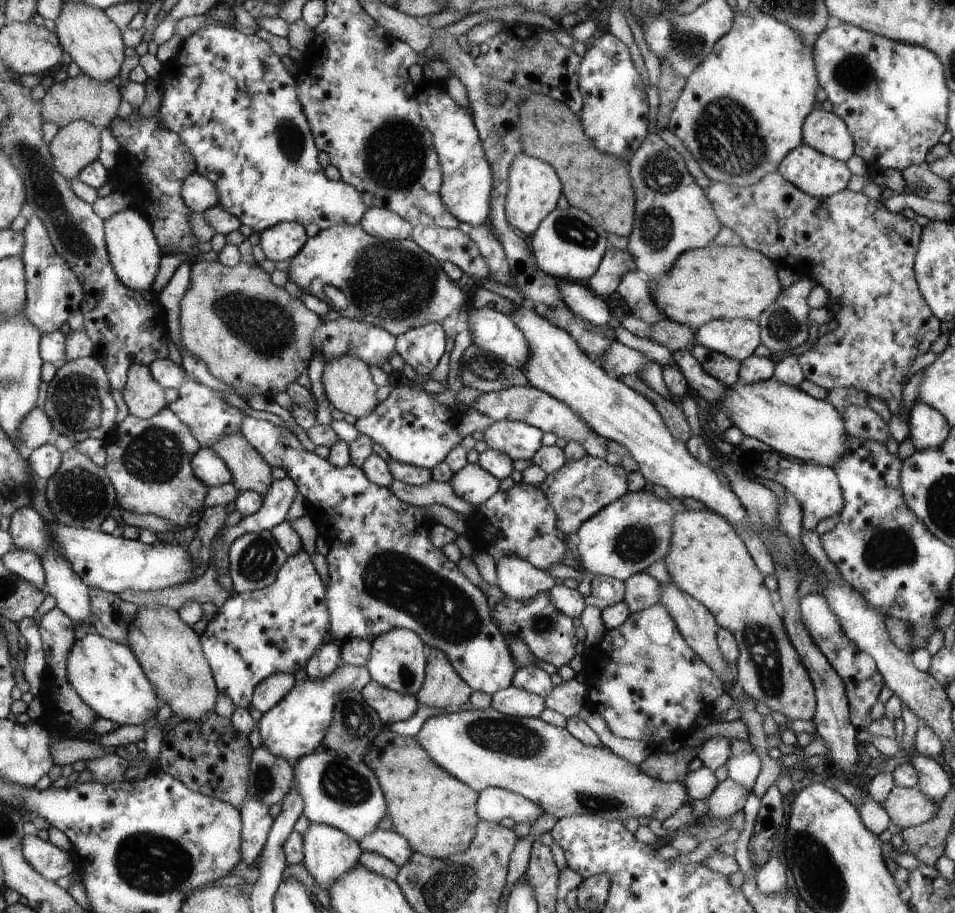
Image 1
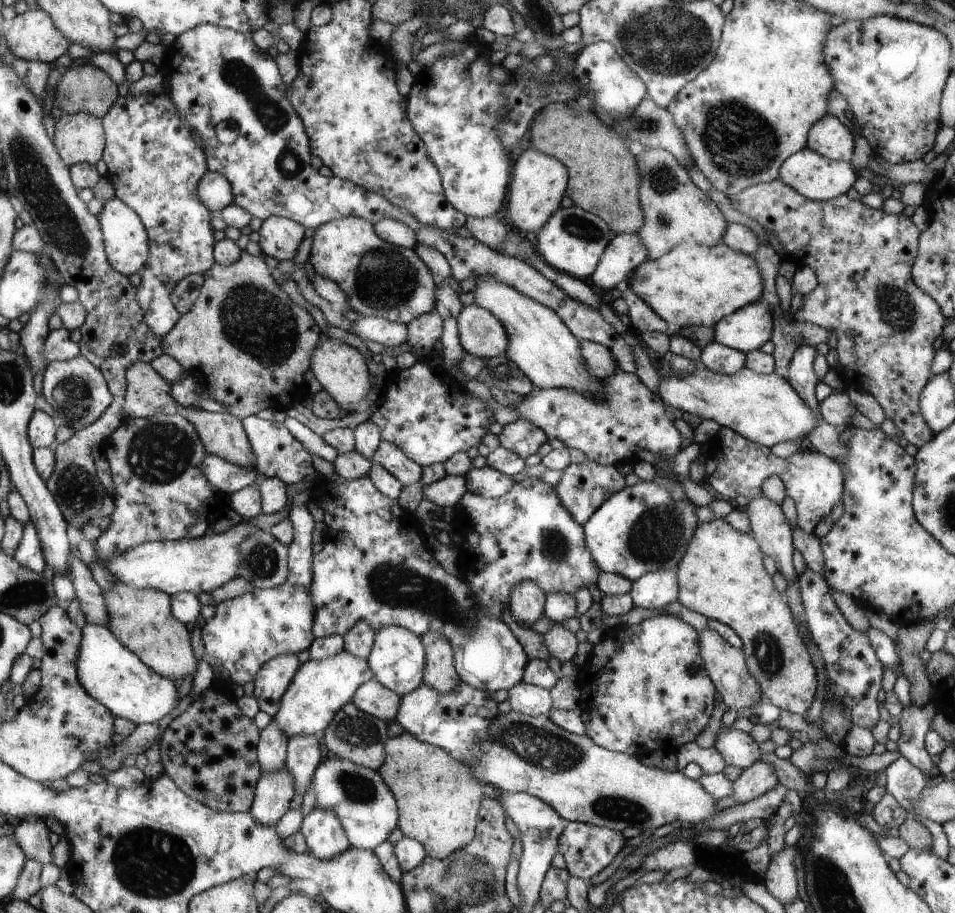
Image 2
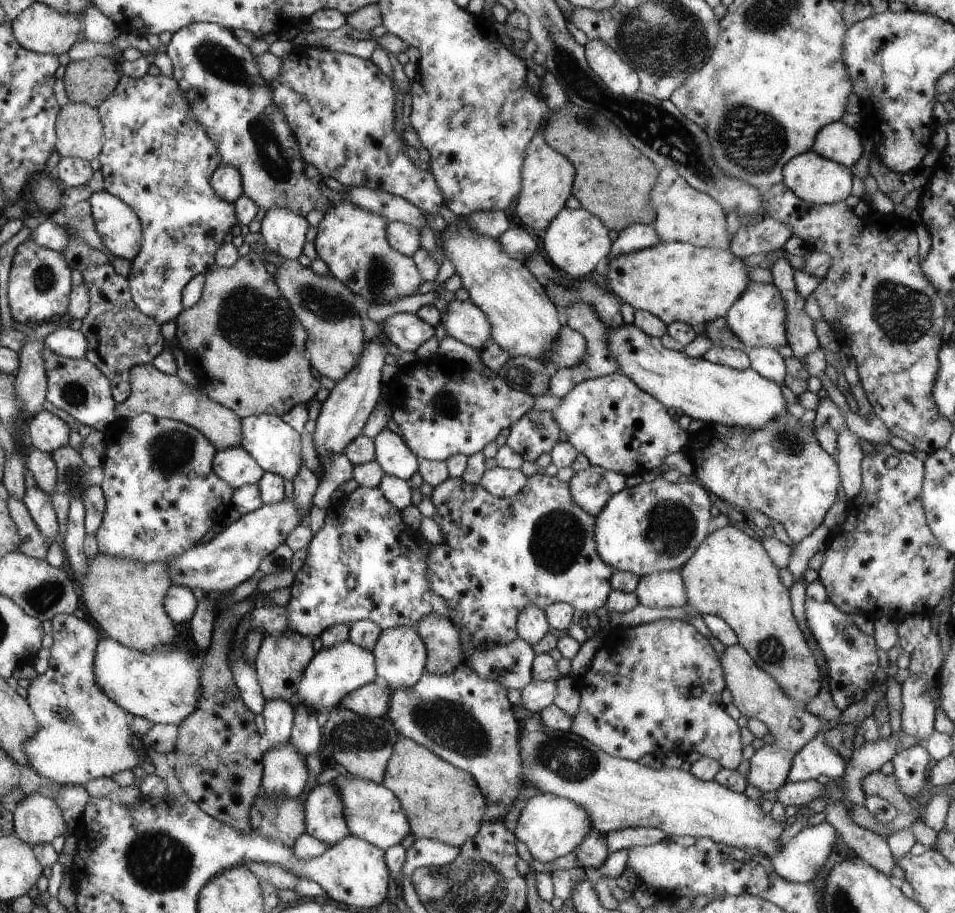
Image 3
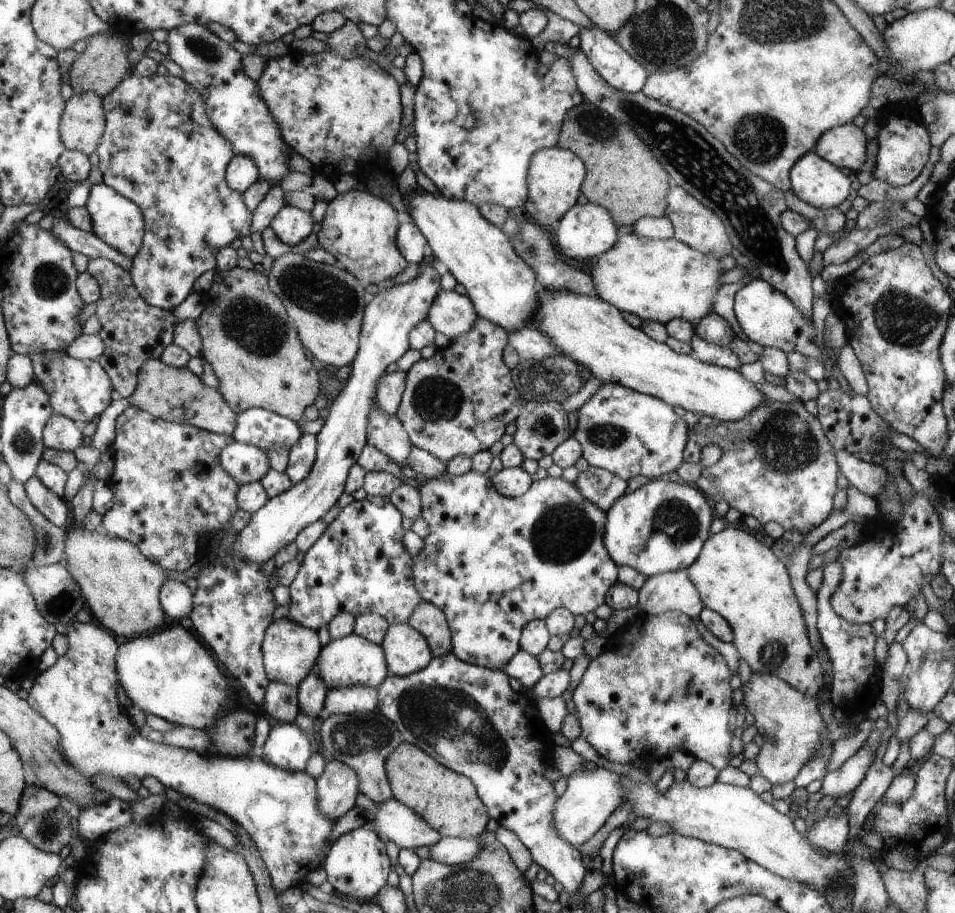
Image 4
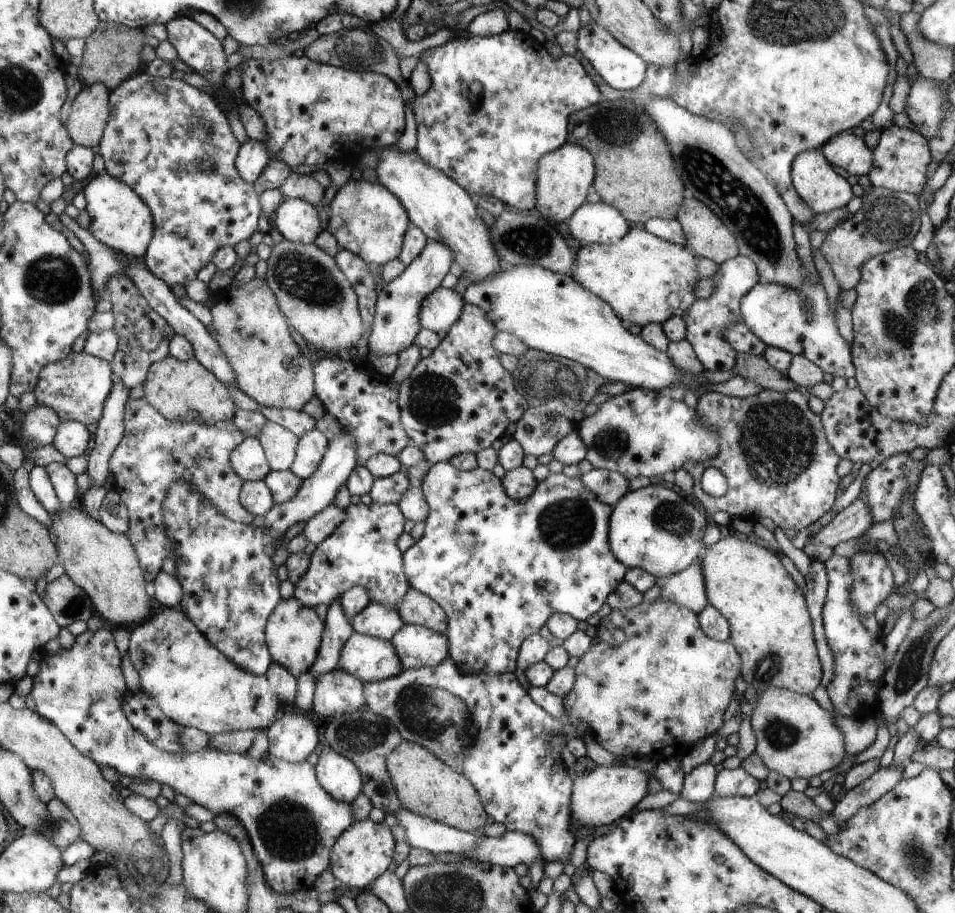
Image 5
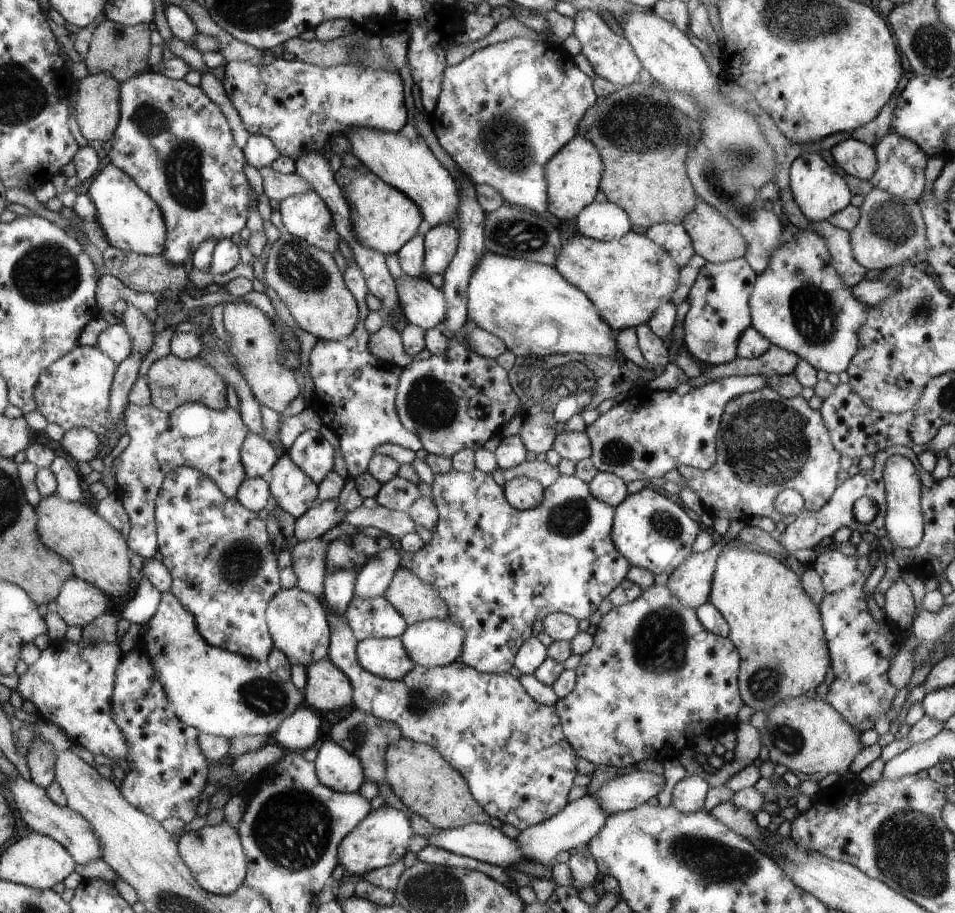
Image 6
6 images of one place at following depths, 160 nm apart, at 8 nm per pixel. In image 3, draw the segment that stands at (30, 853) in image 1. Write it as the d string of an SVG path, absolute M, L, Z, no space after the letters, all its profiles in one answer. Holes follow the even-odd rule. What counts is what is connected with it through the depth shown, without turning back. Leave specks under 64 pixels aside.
M38 791L18 801L12 814L15 835L33 848L40 843L51 843L56 836L68 832L68 824L54 798Z

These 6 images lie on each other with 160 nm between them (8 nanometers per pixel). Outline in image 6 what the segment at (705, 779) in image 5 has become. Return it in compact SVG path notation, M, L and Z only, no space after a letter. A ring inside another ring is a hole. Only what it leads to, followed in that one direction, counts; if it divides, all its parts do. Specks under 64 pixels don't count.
M693 775L677 782L671 792L670 806L683 813L693 813L704 808L706 792L710 789L705 778Z

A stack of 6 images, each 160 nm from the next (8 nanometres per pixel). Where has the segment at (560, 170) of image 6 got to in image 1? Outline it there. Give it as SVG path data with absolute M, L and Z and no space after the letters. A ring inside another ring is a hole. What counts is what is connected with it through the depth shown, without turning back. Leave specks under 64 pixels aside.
M523 153L516 156L515 163L511 165L510 169L510 191L508 192L506 201L508 224L515 230L520 230L520 232L528 234L528 236L535 235L540 224L555 211L556 202L558 202L560 196L562 196L562 186L562 181L559 179L555 168L552 168L552 165L547 164L546 161L539 160L536 157L530 157Z

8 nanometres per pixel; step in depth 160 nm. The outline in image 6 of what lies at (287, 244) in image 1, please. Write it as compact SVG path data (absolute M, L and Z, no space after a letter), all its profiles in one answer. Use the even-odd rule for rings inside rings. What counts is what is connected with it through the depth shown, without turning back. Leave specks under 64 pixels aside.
M316 191L281 200L279 211L289 233L332 256L338 250L340 236L331 209Z

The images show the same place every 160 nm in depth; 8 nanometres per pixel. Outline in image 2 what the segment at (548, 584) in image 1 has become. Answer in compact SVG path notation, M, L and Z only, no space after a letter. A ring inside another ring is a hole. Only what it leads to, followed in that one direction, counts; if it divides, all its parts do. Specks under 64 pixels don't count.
M528 580L512 588L510 611L520 627L532 629L532 626L545 616L546 594L544 588L538 588L538 584L528 582Z

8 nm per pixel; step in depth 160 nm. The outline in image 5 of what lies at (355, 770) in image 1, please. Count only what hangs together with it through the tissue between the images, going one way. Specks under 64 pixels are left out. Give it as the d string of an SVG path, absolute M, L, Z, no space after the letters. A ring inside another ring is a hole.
M400 808L396 814L400 826L405 829L410 848L426 850L432 855L438 853L466 852L474 846L481 832L462 832L452 825L432 821L419 816L406 808Z

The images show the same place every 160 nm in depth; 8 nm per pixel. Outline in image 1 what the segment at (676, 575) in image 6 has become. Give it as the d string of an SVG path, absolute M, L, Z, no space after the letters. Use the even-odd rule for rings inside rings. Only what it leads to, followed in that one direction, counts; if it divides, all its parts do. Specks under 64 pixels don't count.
M647 573L633 575L631 579L624 581L624 584L624 602L631 613L644 611L660 603L662 586L656 578L652 578Z

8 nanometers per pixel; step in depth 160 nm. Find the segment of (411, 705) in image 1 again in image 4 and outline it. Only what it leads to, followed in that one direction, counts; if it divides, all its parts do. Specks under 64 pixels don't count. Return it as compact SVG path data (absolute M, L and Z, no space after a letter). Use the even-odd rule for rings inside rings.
M360 685L328 689L319 717L327 719L332 715L353 715L374 711L379 706L378 694L378 689Z

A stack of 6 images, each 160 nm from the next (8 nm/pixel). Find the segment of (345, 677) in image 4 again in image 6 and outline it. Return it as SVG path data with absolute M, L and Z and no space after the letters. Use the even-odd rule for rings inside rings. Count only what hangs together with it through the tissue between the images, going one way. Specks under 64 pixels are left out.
M370 637L357 644L362 666L368 672L391 681L402 680L416 664L399 637Z

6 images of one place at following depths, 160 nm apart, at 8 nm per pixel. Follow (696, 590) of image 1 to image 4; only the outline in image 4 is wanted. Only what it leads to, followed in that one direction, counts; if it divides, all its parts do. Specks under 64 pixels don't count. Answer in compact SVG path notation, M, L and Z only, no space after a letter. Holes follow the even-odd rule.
M730 525L707 540L702 554L687 569L705 606L720 614L730 624L733 630L732 642L738 650L739 658L747 662L752 671L778 677L792 688L816 698L823 686L823 668L812 646L804 613L784 561L778 559L768 546L758 542L752 534Z

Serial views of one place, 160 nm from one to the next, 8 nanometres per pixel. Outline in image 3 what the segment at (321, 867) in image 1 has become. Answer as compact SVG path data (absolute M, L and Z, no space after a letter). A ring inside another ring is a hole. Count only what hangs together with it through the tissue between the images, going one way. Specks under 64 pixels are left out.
M336 781L317 784L308 793L305 806L306 834L314 835L329 846L339 843L350 834L345 806Z

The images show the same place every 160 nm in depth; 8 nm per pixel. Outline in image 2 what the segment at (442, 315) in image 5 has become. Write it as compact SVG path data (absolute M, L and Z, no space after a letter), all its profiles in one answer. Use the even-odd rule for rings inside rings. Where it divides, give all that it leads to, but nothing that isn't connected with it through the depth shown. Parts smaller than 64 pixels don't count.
M473 303L463 306L457 320L459 342L467 354L478 357L501 357L508 348L507 329L503 322Z

